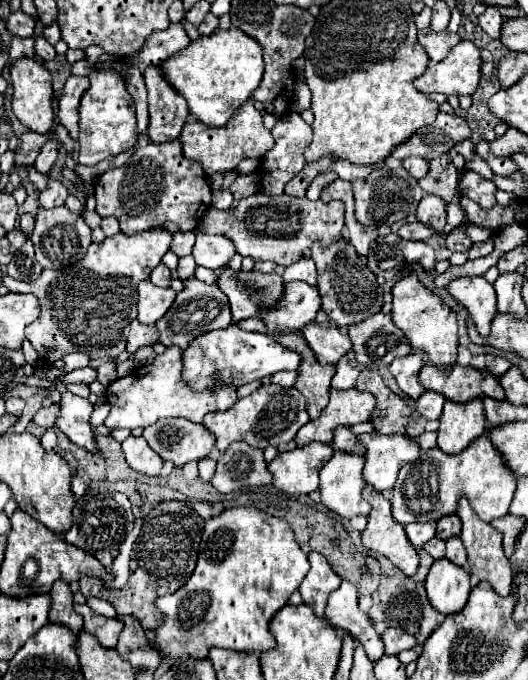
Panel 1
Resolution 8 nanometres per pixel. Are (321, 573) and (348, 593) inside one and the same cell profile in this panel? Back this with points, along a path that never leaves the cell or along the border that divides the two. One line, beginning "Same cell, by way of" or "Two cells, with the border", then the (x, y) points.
Two cells, with the border (325, 618), (328, 598), (334, 590), (340, 587), (343, 579)

